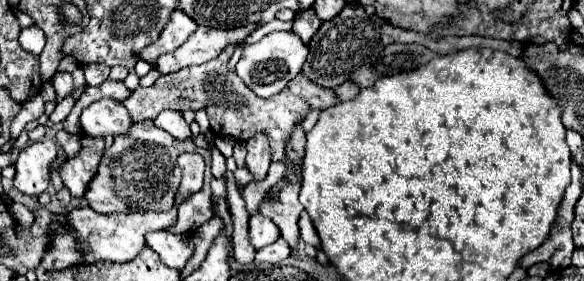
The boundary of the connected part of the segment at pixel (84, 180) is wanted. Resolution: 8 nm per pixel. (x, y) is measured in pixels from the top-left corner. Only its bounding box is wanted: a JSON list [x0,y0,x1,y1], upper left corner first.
[58,137,104,199]

